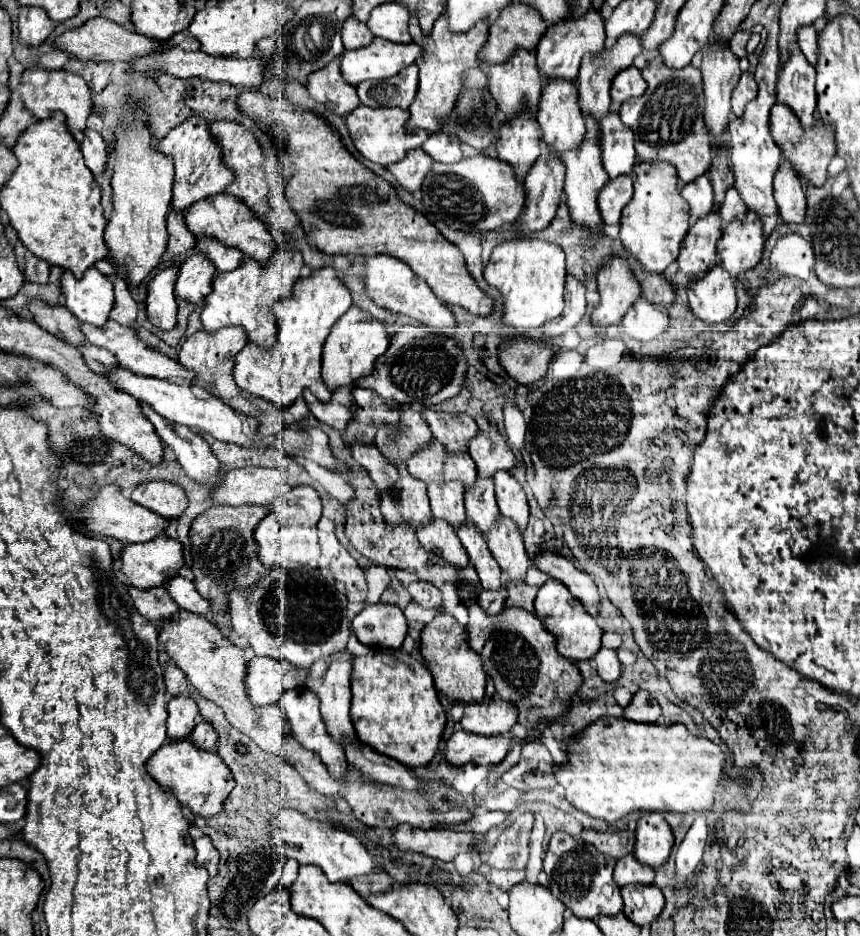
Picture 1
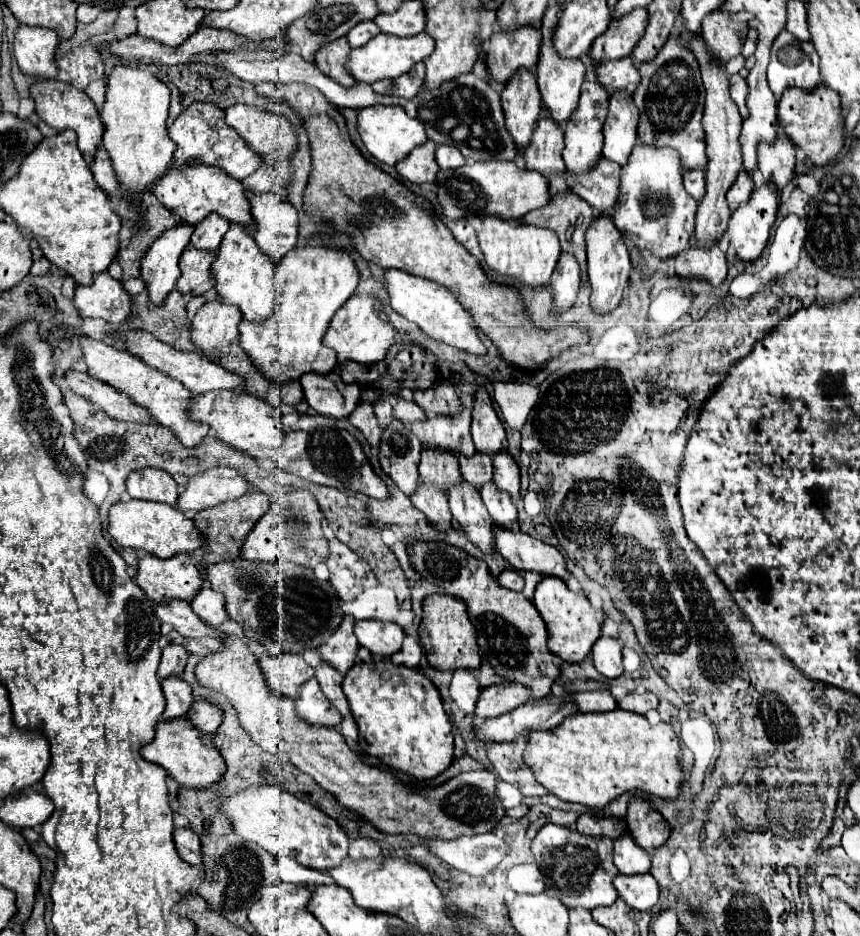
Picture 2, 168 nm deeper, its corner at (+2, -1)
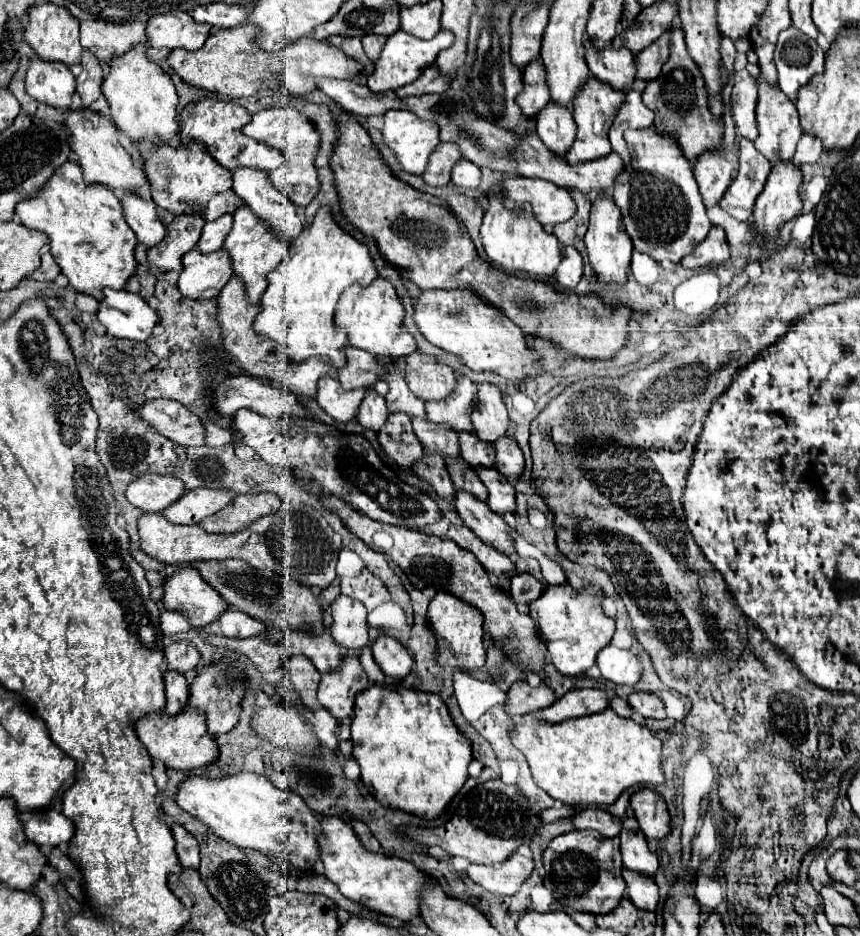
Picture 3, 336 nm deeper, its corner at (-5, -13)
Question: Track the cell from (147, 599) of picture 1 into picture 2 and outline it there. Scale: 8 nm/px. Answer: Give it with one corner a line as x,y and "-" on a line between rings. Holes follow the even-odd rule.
171,599
167,603
159,603
155,607
155,615
161,623
171,623
175,631
179,631
183,637
213,637
219,641
221,633
217,633
215,627
205,625
191,609
187,601

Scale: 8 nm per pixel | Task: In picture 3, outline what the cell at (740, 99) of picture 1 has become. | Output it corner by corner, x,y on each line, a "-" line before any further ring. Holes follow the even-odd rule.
746,71
734,73
734,89
732,89
732,113
738,127
738,135
746,139
756,139
756,103
758,103
758,83

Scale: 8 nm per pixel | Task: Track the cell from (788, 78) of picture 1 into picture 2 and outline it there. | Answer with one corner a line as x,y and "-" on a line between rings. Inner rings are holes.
783,29
771,47
767,79
777,99
783,95
785,89
791,87
811,93
821,83
817,51
813,49
813,43
797,41
791,33

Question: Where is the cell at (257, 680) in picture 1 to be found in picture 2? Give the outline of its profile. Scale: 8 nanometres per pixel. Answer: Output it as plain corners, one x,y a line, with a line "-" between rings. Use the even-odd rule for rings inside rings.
267,652
257,657
269,689
281,697
295,697
301,683
315,677
315,669
303,659
303,655
281,653
269,657

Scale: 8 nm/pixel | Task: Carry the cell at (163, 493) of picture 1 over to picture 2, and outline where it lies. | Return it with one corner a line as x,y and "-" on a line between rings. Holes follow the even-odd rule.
137,469
137,473
131,473
127,479
127,493
133,499
161,501
175,507
179,499
179,485
165,471

